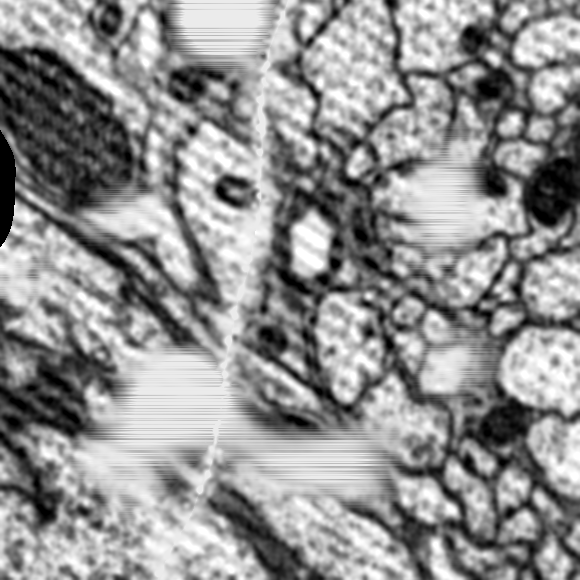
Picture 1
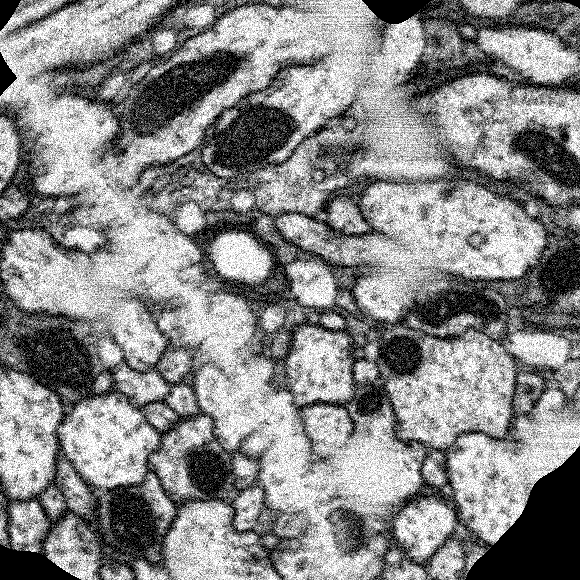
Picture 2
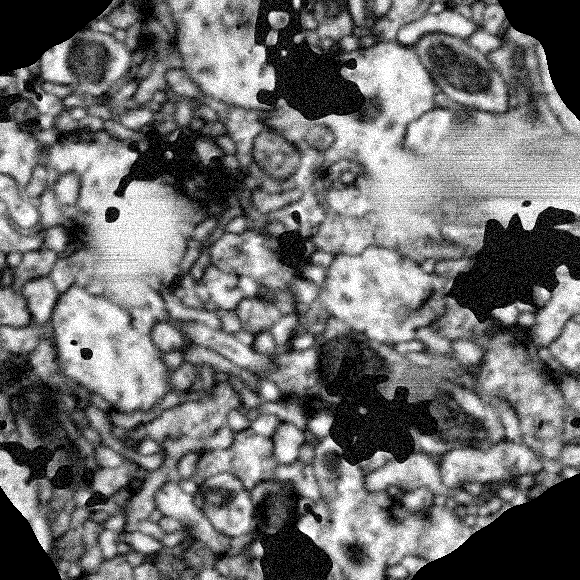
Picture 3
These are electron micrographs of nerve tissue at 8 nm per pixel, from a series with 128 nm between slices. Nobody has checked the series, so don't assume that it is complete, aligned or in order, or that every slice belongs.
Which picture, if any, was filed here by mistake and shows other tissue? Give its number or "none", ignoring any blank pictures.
3

